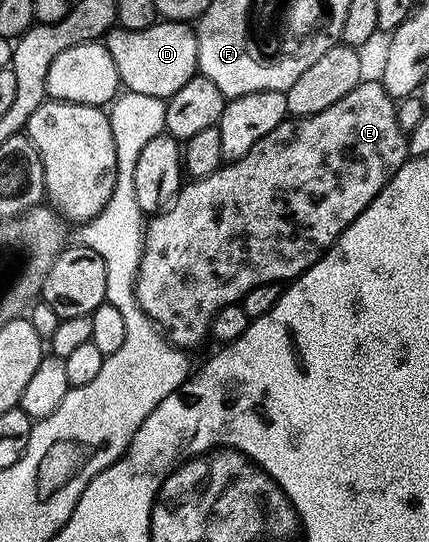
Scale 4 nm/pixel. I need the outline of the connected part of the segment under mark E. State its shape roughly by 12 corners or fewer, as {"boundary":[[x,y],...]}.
{"boundary":[[365,78],[144,228],[173,347],[297,279],[409,158]]}

